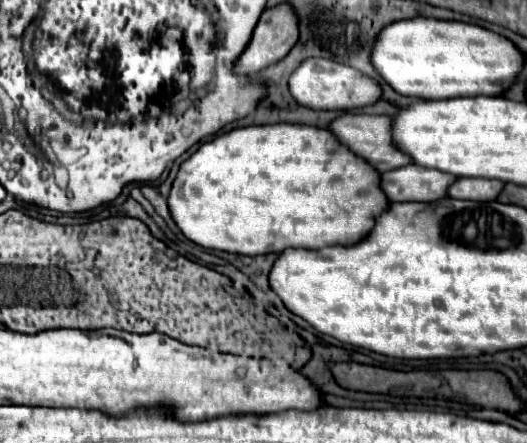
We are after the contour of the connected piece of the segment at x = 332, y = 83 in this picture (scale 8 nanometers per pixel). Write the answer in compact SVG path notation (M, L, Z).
M307 59L303 65L291 75L289 81L291 95L305 107L323 109L323 111L351 111L373 105L381 99L381 85L377 79L363 75L347 65L335 63L331 59Z

